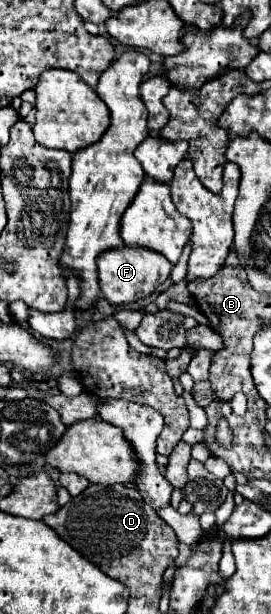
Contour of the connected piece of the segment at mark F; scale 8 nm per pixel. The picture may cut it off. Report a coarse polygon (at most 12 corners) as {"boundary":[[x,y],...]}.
{"boundary":[[122,245],[98,257],[100,291],[112,305],[150,295],[172,263]]}

